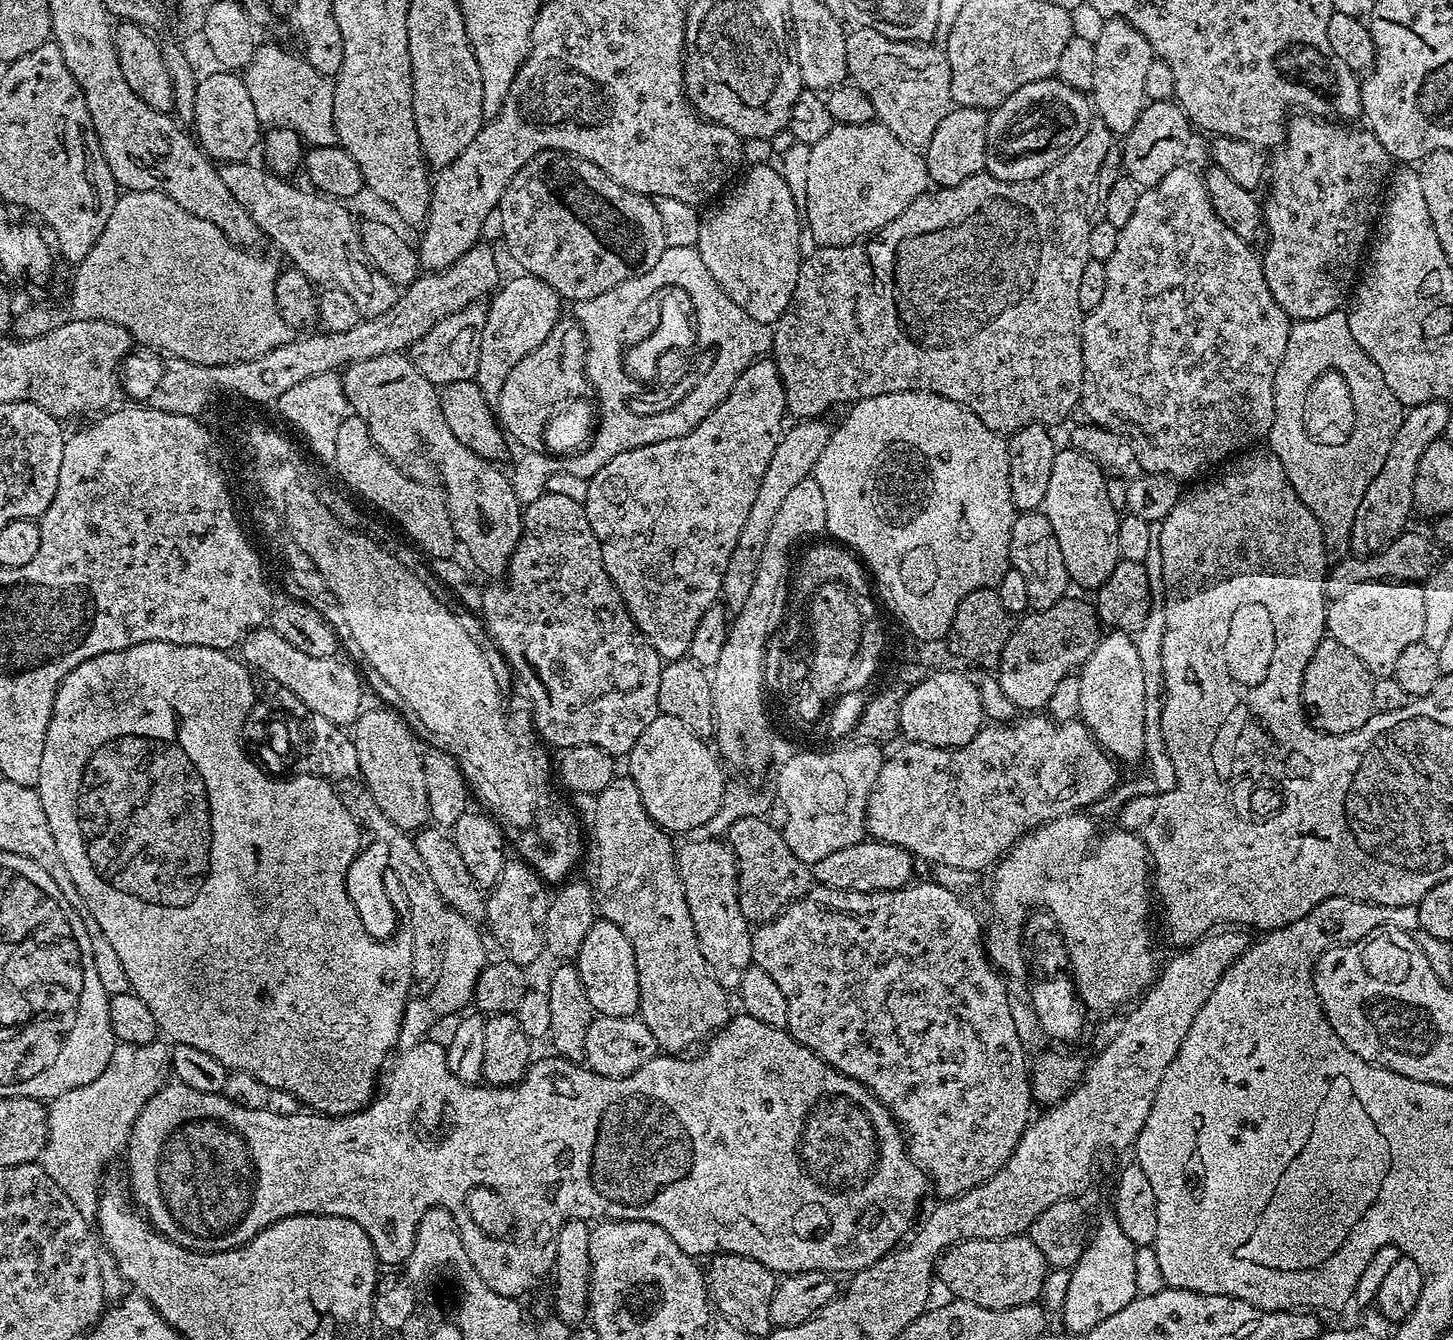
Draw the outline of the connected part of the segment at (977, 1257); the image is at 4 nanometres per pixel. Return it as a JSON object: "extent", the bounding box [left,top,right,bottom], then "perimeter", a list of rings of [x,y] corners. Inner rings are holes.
{"extent":[938,1235,1050,1310],"perimeter":[[[1028,1235],[1011,1236],[1010,1238],[990,1238],[989,1240],[967,1240],[955,1244],[945,1250],[938,1261],[938,1280],[952,1291],[951,1295],[957,1300],[974,1302],[990,1310],[1010,1310],[1014,1306],[1034,1304],[1041,1299],[1040,1291],[1048,1280],[1050,1265],[1042,1258],[1042,1250],[1034,1246]]]}

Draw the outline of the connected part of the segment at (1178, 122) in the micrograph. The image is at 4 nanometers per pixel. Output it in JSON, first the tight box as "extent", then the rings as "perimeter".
{"extent":[1120,99,1190,186],"perimeter":[[[1171,99],[1154,100],[1143,105],[1133,128],[1122,136],[1124,149],[1120,160],[1124,163],[1123,175],[1132,179],[1137,186],[1156,184],[1164,173],[1177,167],[1180,155],[1184,152],[1184,135],[1190,129],[1190,121],[1183,108]]]}

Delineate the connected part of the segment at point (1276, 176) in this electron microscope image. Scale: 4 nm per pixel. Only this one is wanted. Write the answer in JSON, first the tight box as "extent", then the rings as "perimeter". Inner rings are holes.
{"extent":[1259,114,1390,321],"perimeter":[[[1308,114],[1293,116],[1296,117],[1287,121],[1282,146],[1271,153],[1273,156],[1270,156],[1266,168],[1268,193],[1264,200],[1262,196],[1262,224],[1266,232],[1268,228],[1269,244],[1259,259],[1266,286],[1270,288],[1270,294],[1274,294],[1274,302],[1278,302],[1284,313],[1297,321],[1322,318],[1337,311],[1344,295],[1346,300],[1353,291],[1370,240],[1368,223],[1374,220],[1372,207],[1375,204],[1377,207],[1378,197],[1385,187],[1390,157],[1376,135],[1363,127],[1352,128],[1356,126],[1348,122],[1333,122],[1328,118],[1313,118]]]}

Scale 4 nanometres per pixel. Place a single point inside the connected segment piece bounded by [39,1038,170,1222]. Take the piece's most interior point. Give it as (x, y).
(86, 1125)

